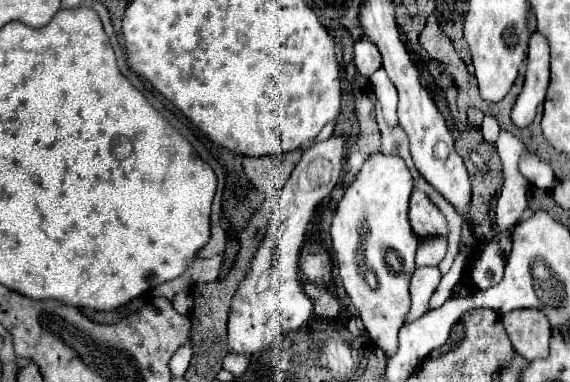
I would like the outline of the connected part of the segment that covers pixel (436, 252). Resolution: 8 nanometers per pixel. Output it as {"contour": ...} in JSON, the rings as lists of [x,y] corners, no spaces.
{"contour":[[[424,237],[418,241],[416,265],[438,265],[446,255],[446,239],[444,237]]]}

